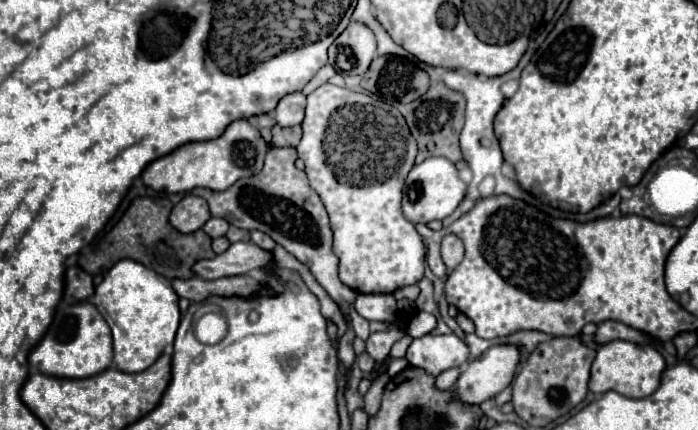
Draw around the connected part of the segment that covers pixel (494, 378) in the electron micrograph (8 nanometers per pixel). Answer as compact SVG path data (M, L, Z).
M492 346L460 374L454 394L464 404L482 404L502 392L514 378L518 364L516 346Z

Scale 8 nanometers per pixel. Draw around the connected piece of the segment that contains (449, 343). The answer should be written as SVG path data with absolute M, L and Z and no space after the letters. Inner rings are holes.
M426 334L410 344L406 360L414 368L422 368L426 374L436 378L442 372L464 364L468 360L468 354L468 346L456 334Z

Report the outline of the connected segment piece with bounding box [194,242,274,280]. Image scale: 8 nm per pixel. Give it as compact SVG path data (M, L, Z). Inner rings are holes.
M236 242L224 254L218 254L212 260L196 262L194 272L198 278L216 280L224 276L246 274L254 268L266 268L274 260L274 252L262 250L252 242Z

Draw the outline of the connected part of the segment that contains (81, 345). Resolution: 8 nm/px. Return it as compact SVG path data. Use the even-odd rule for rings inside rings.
M90 302L60 304L56 316L40 340L40 344L28 356L32 374L48 374L56 378L88 378L112 364L112 332Z

